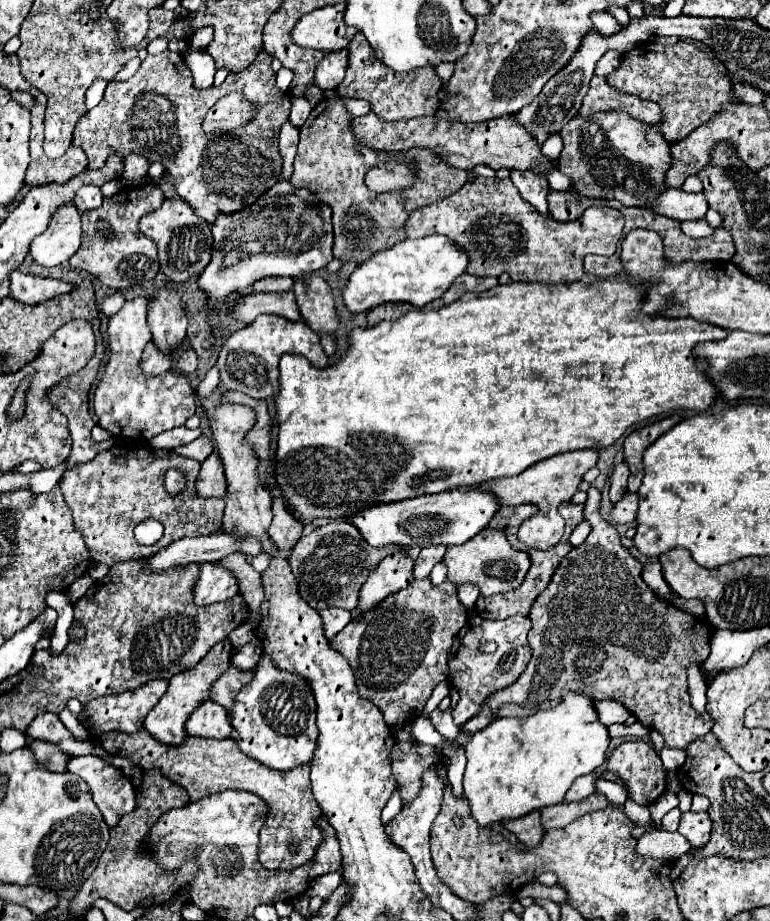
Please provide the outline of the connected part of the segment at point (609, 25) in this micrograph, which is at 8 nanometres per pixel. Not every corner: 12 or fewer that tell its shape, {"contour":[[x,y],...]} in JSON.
{"contour":[[596,14],[594,28],[606,38],[620,30],[610,14]]}

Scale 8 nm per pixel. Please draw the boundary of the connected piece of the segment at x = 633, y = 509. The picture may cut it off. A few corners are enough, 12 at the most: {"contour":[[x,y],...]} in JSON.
{"contour":[[626,492],[612,508],[616,524],[632,524],[638,514],[638,494]]}

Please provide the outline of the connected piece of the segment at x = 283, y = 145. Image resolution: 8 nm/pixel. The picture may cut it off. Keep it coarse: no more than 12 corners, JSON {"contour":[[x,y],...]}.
{"contour":[[286,122],[278,138],[284,158],[282,178],[290,180],[298,146],[298,128]]}

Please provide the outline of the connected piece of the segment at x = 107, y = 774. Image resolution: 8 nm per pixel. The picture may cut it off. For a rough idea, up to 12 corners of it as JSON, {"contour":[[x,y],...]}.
{"contour":[[76,756],[68,770],[90,786],[110,828],[136,810],[122,770],[98,756]]}

